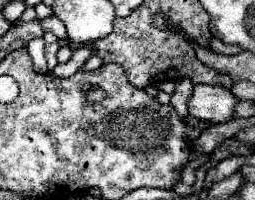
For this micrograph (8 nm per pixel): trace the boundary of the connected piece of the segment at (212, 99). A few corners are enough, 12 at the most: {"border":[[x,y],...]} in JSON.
{"border":[[195,84],[191,116],[231,120],[237,98],[227,88]]}

